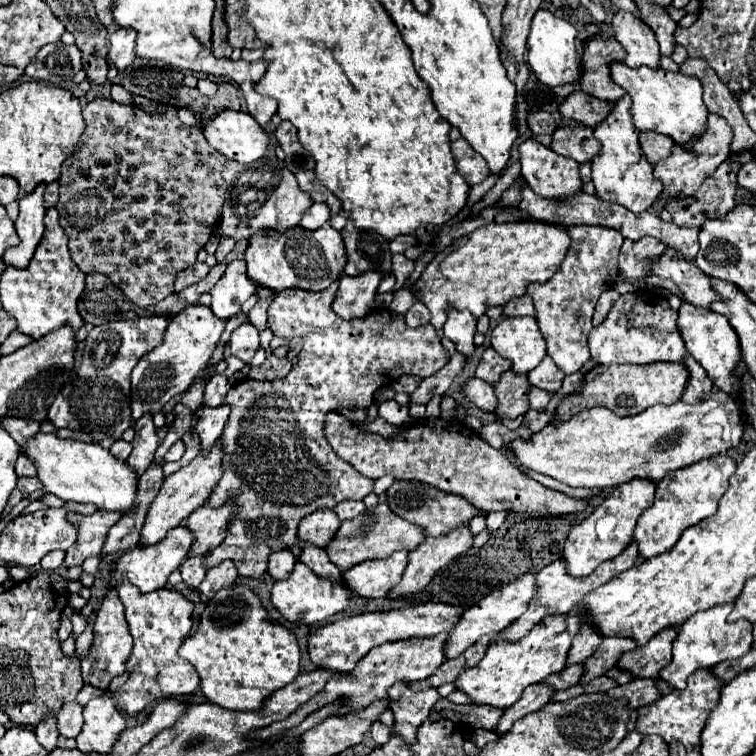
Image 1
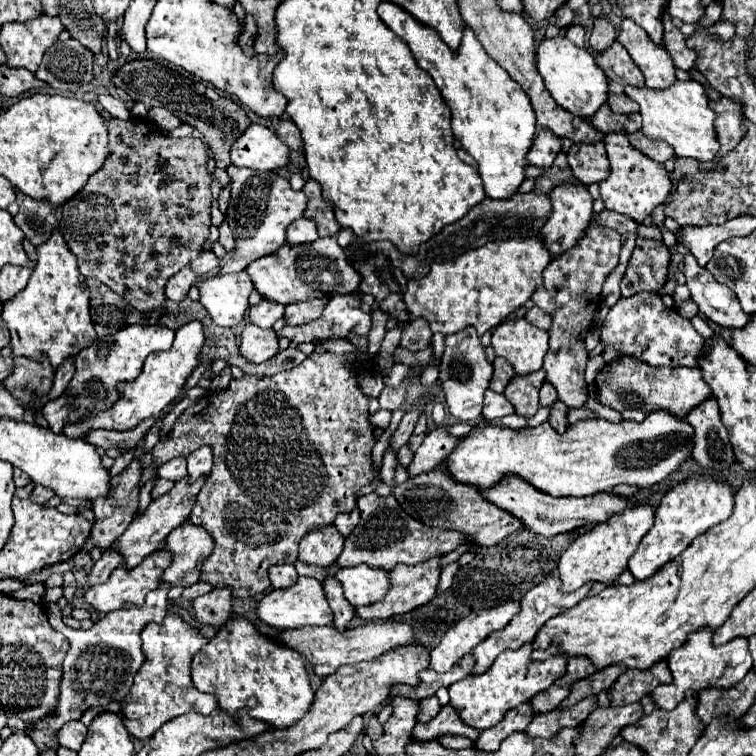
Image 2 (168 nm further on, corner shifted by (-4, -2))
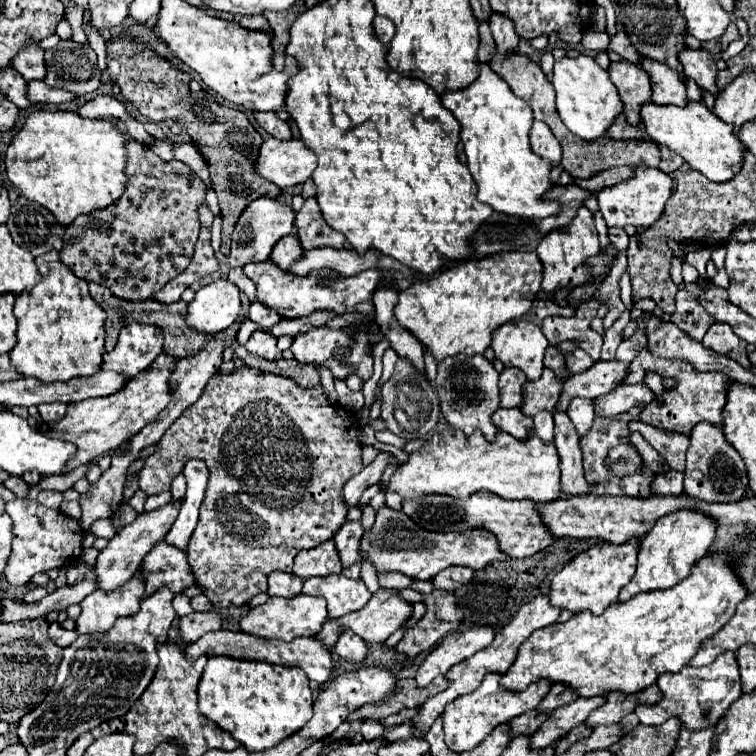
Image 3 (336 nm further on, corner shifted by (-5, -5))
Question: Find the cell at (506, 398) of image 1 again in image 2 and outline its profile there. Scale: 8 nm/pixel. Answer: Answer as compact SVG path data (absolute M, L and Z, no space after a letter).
M533 372L527 376L515 376L505 388L505 398L515 406L515 412L523 418L531 418L537 412L539 390L545 384L545 372Z

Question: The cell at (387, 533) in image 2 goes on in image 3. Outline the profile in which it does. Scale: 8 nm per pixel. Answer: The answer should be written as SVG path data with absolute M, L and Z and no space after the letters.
M388 505L376 511L376 521L368 529L360 543L362 559L370 561L376 567L376 573L398 571L412 579L430 581L436 573L452 565L466 565L470 569L482 569L494 561L504 561L504 555L494 541L494 535L486 529L468 529L462 533L434 533L418 527L404 511L394 511Z

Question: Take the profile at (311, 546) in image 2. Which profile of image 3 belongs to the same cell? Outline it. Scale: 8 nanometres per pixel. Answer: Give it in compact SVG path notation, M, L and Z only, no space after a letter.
M330 539L314 549L300 551L294 559L292 573L300 575L302 579L308 579L308 577L324 577L324 575L340 573L340 571L342 571L342 561L334 541Z

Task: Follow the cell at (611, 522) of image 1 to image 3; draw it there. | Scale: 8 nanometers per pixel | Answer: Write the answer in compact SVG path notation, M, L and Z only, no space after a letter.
M632 537L628 543L596 543L590 549L578 553L572 561L558 571L550 583L550 603L560 609L570 609L574 613L590 609L594 615L600 615L604 607L618 601L620 589L632 579L636 571L640 551L640 537Z

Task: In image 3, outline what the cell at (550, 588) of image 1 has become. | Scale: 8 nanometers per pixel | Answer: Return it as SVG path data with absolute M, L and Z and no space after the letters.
M536 595L532 601L524 603L524 605L518 609L518 613L514 615L514 619L496 633L494 641L492 641L486 649L474 653L470 659L458 663L456 667L452 667L452 671L446 673L446 677L450 679L448 689L442 691L442 693L438 693L438 695L434 695L434 697L430 697L430 699L420 707L420 713L412 719L412 723L414 723L416 729L418 729L418 731L414 731L414 735L416 735L416 737L424 735L424 733L432 727L434 719L444 711L446 703L454 701L454 699L460 697L460 695L466 695L466 693L474 691L474 689L482 683L482 679L484 679L486 673L492 673L492 671L496 671L496 673L506 673L506 671L510 669L510 665L514 663L516 655L518 655L518 647L532 635L532 631L534 631L534 629L540 629L540 627L554 625L554 623L558 621L558 617L560 617L560 609L556 609L556 607L550 605L548 595Z

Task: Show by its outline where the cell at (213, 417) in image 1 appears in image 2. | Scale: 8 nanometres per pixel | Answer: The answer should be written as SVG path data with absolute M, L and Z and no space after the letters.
M203 446L195 452L191 452L187 456L187 472L189 472L189 480L191 484L201 478L201 476L207 476L211 472L211 466L213 466L213 454L211 454L211 448L209 446Z

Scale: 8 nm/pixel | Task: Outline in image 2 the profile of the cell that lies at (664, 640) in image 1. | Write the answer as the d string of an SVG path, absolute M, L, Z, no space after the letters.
M663 662L655 664L651 672L637 672L637 670L625 670L617 682L613 684L611 694L611 706L639 702L643 696L647 696L655 686L659 684L671 684L671 672Z

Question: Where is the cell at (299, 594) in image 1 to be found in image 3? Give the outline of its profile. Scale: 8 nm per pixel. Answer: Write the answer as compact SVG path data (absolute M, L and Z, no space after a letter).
M300 593L292 599L270 597L266 603L250 609L250 613L246 617L242 617L240 627L244 633L252 633L256 637L292 641L294 637L300 637L300 635L316 635L326 621L328 621L328 611L326 611L324 599Z

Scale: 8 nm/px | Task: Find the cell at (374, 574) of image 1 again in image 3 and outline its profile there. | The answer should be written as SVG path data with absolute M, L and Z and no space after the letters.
M344 575L310 577L304 581L302 591L306 595L324 597L328 601L330 619L358 611L372 597L372 593L366 589L362 579L348 579Z

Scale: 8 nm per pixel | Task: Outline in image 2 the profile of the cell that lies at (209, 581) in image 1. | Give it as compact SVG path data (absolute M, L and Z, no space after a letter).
M215 588L205 596L193 600L195 620L201 630L219 630L231 614L231 590L229 588Z

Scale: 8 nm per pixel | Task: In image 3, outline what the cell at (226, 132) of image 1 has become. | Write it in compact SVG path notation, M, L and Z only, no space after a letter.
M268 137L262 143L254 163L254 171L260 177L276 183L280 189L304 183L314 169L316 157L300 139L280 141Z

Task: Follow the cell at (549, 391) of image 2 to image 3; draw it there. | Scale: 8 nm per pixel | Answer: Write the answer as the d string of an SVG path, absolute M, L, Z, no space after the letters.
M540 411L534 415L534 429L536 429L536 435L540 435L540 439L552 443L554 439L554 419L552 419L552 413L550 411Z

